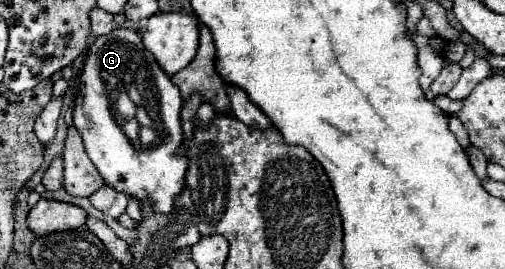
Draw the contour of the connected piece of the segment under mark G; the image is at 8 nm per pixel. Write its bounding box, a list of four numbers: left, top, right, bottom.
[74,29,190,215]

